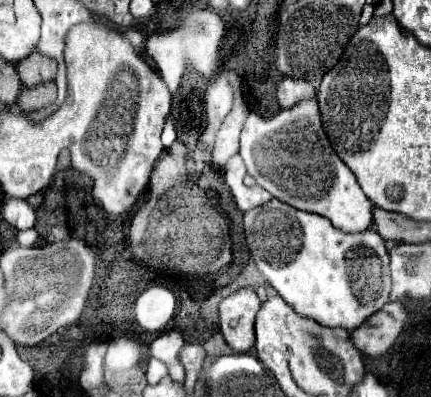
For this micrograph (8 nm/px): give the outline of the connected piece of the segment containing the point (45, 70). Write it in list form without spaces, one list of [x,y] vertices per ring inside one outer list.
[[[30,53],[28,57],[24,57],[22,61],[16,63],[16,71],[18,71],[18,77],[24,87],[36,87],[40,83],[54,79],[56,61],[46,55],[40,55],[40,53]]]

